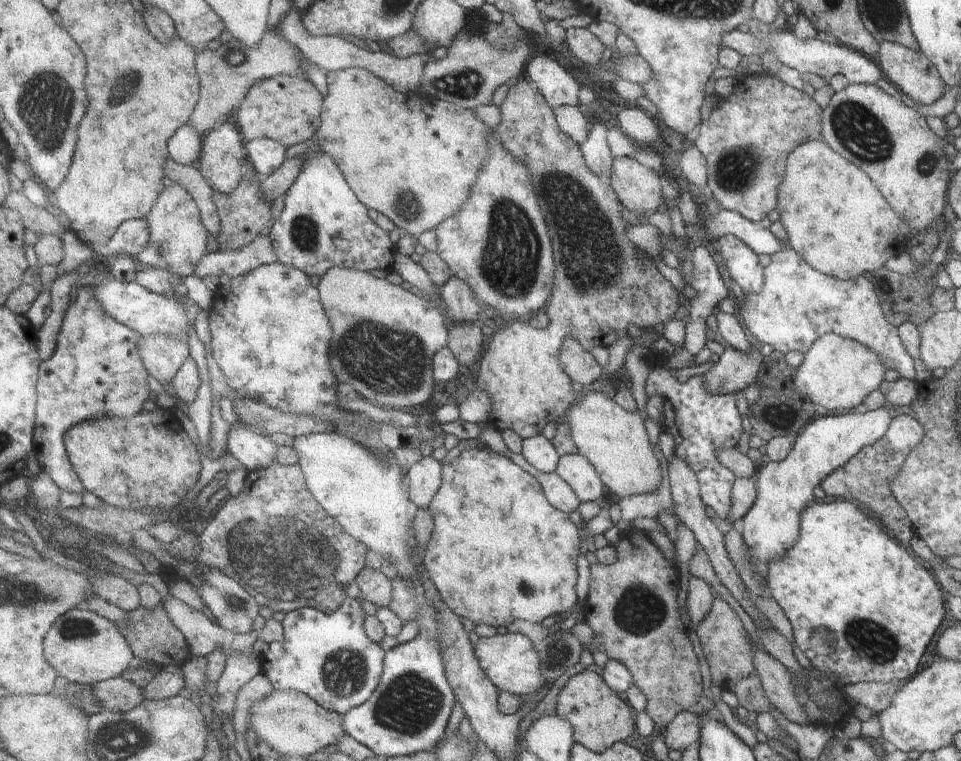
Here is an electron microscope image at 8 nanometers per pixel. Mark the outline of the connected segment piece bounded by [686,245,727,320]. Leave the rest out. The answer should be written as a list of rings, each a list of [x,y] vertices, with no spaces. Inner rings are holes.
[[[697,246],[692,251],[691,264],[693,270],[689,284],[695,290],[697,298],[689,300],[686,304],[693,319],[705,320],[708,315],[715,313],[717,304],[727,298],[727,288],[721,282],[717,266],[713,264],[711,256],[703,246]]]

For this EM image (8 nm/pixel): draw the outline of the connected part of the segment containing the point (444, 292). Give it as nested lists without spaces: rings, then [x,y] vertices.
[[[454,276],[440,288],[442,300],[448,310],[447,317],[457,324],[478,323],[481,306],[471,294],[469,286],[458,277]]]

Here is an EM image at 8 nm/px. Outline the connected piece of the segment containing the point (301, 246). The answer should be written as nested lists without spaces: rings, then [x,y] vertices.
[[[315,152],[305,158],[301,174],[284,197],[284,210],[276,220],[269,238],[278,263],[297,268],[308,277],[315,275],[320,279],[335,266],[365,272],[373,272],[375,269],[389,271],[397,254],[397,246],[393,244],[389,232],[371,220],[368,206],[353,192],[340,166],[333,162],[330,155],[321,152]]]

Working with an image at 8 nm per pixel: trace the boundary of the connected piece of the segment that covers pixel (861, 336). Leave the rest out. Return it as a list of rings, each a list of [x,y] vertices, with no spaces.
[[[790,248],[769,256],[771,262],[762,268],[763,285],[757,294],[743,294],[743,304],[735,301],[736,317],[761,345],[769,344],[781,355],[803,352],[811,342],[832,333],[869,348],[883,368],[895,370],[899,379],[915,381],[918,374],[913,358],[899,341],[896,328],[891,326],[879,306],[879,298],[869,281],[861,275],[851,280],[825,276],[805,264]]]

